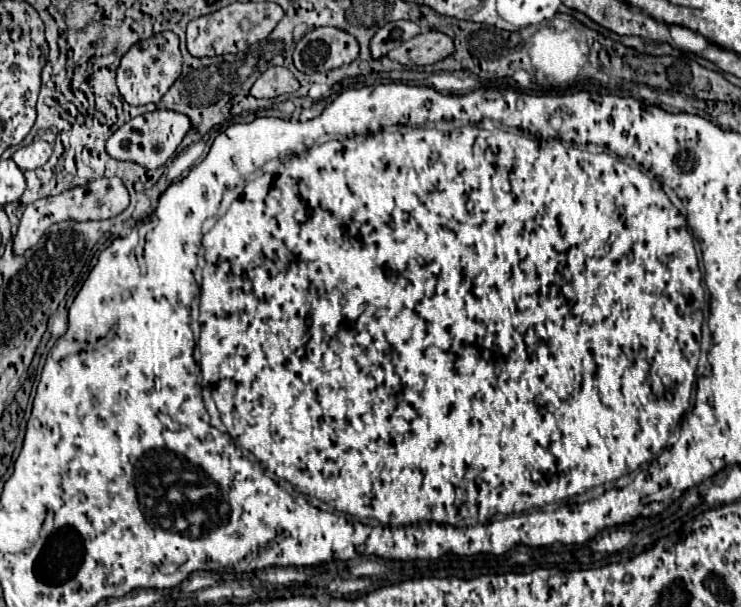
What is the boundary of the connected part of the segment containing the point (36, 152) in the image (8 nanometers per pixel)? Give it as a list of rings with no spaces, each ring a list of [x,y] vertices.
[[[35,139],[31,145],[19,147],[13,155],[13,161],[21,171],[27,171],[27,169],[37,169],[45,165],[49,157],[51,157],[51,145],[43,139]]]

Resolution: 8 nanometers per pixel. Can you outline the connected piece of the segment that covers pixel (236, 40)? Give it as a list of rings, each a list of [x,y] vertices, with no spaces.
[[[235,1],[211,15],[197,17],[187,25],[187,49],[193,57],[213,57],[223,53],[245,51],[253,41],[263,41],[275,25],[281,21],[285,12],[271,1]]]

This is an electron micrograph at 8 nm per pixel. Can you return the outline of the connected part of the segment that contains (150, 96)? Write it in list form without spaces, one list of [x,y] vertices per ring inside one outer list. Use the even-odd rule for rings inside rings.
[[[171,31],[157,33],[149,39],[137,41],[121,59],[117,67],[117,87],[123,99],[129,105],[147,105],[157,103],[173,81],[181,73],[181,51],[179,51],[179,37]]]

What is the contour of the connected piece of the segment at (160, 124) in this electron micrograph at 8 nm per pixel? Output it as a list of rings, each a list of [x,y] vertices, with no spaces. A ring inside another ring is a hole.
[[[157,109],[153,113],[143,113],[123,127],[119,127],[109,139],[107,139],[107,153],[121,161],[135,161],[147,169],[157,169],[167,163],[167,159],[173,157],[177,145],[183,141],[187,131],[191,129],[191,121],[187,115],[169,111],[169,109]]]

